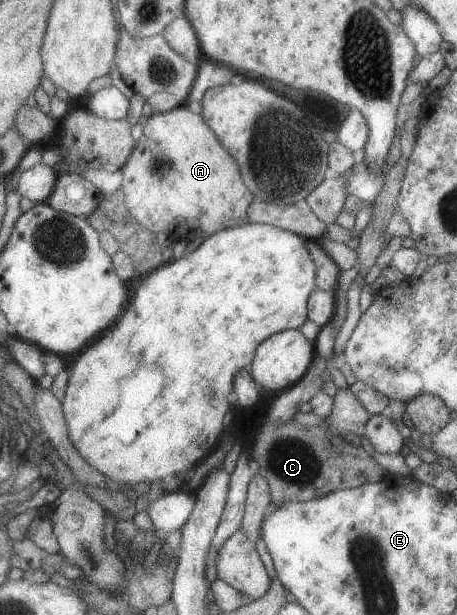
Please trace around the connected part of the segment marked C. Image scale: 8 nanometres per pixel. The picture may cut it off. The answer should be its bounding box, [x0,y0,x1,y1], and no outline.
[253,388,386,504]

